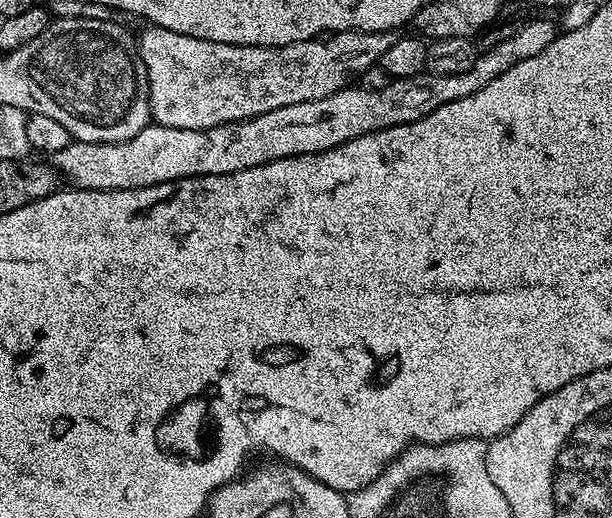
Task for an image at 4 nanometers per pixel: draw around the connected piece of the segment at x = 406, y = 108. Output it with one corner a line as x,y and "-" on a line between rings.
537,17
526,25
521,25
510,37
494,43
490,49
482,48
478,52
475,63
467,67
467,71
459,71
455,75
435,75
424,71
414,77
396,78
390,80
383,89
366,89
364,87
346,87
335,91
335,95
327,95
323,99
315,99
307,103
299,103
291,107
279,107
275,111
267,111
258,117
246,121
232,121
210,129
180,129
150,123
139,131
139,135
131,135
126,141
78,141
52,154
51,164
66,182
72,183
79,189
138,189
162,185
168,181
181,181
185,177
202,177
203,175
223,175
235,171
247,171
247,167
259,167
263,163
271,163
279,159
322,153
336,145
345,145
359,135
367,135
371,131
383,131
387,127
410,125
431,111
439,111
447,103
455,103
455,99
467,99
467,95
475,95
491,79
499,79
503,71
511,71
515,63
523,63
523,59
531,59
531,55
539,55
539,51
551,47
551,43
559,36
559,25
556,20
548,21
545,17

